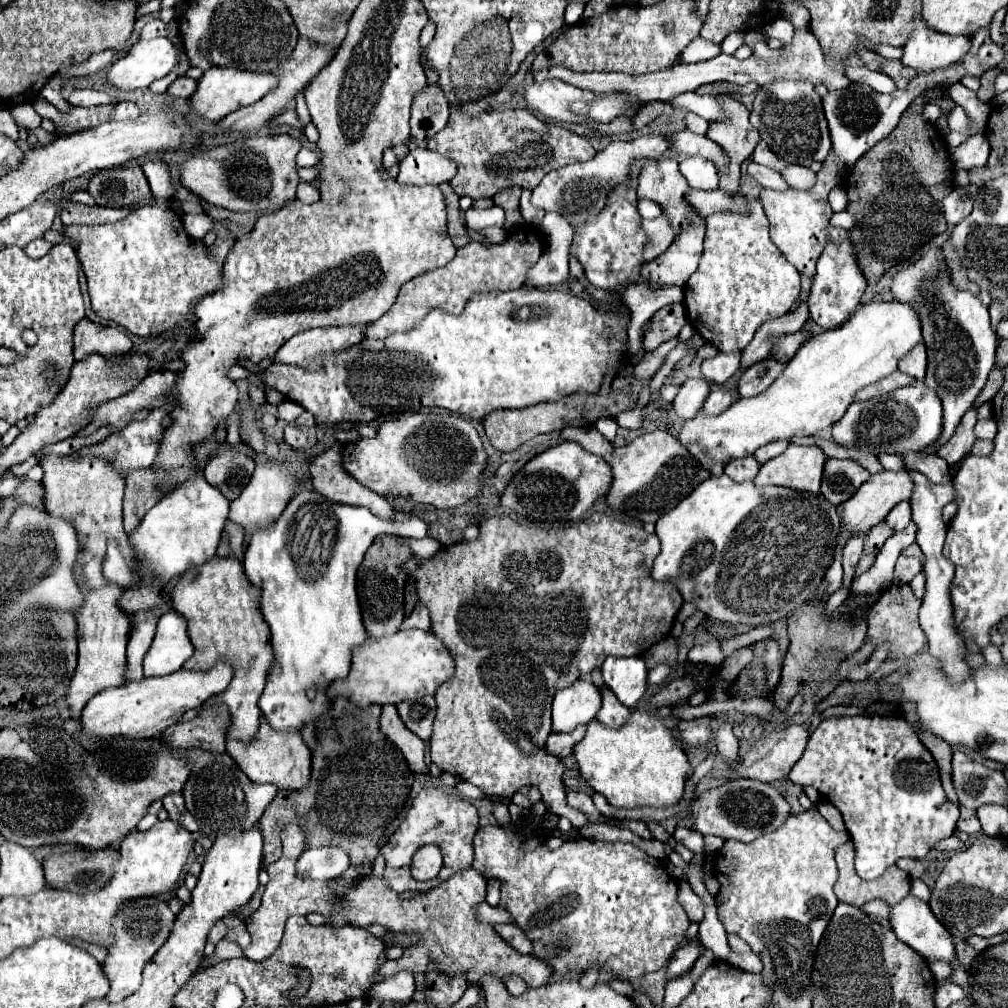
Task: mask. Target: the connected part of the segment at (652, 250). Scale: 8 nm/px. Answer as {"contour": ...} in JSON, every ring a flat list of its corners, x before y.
{"contour":[[660,215,658,219,642,221,642,227,648,237,648,245,644,245,644,259,652,261,654,257,658,257,660,253,664,253,670,247,676,233,672,231,670,219,666,215]]}

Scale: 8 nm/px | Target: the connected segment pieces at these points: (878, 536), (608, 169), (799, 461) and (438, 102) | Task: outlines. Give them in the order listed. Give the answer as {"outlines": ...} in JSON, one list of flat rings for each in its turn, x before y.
{"outlines":[[[880,523,876,527,870,529,870,533,864,539,864,553,878,553,878,549,882,549,884,541,892,535,894,531,890,527,886,527,886,523]],[[652,131,634,141,612,141,602,151,598,151,596,157,584,163,572,163,572,165,554,169,532,191,530,203,544,211,560,213,572,227,576,227,576,221,584,221,584,217,596,217,596,213,600,213,600,209,606,203,606,195,616,185,624,183,636,159,658,159,664,155,664,151,668,149,668,141,664,137,666,137,666,131]],[[790,443,788,449,766,461,754,479,756,487,778,485,796,491,806,491,820,495,820,481,826,455,816,445,796,445]],[[426,85,424,91,412,103,410,117,410,137,418,141,428,141,448,123,450,107,444,95,438,97,438,85]]]}

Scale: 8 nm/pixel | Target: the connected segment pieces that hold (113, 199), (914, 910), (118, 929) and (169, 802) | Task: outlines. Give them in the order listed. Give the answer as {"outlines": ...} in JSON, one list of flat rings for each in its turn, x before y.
{"outlines":[[[138,163,124,169,104,169,90,177,88,193,104,207,138,207,152,197,146,175]],[[912,893,906,895,898,905,892,907,890,913,890,923,894,933,898,935,900,941,904,941,906,945,910,945,916,953,920,953,924,959,936,959,936,961,944,961,950,963,956,957,956,949,954,949,954,937,948,933,948,929,944,929,944,925,934,917,934,913,930,911,928,903,920,901,918,897,914,897]],[[140,897,140,901,128,901,128,905,120,905,120,913,116,913,114,921,114,941,106,949,108,957,102,963,102,971,110,981,110,991,106,995,110,1003,126,999,140,987,142,969,168,939,174,925,174,917,176,915,160,897]],[[170,793,170,795,164,795,164,797,162,797,162,805,164,805,164,809,168,811,170,819,180,823,178,813,186,809,186,807,184,807,184,799,182,799,182,795,180,795,180,793]]]}

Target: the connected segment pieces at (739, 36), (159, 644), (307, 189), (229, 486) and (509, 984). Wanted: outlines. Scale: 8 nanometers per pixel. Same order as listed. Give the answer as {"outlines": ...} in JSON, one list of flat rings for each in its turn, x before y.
{"outlines":[[[736,31,736,33,730,33,730,35,720,43,720,49,722,49,722,53,732,55,740,45,744,45,744,33,742,33,742,31]],[[174,609,166,611,158,619,154,641,144,657,144,677,160,677,178,671,194,647,188,637,188,623]],[[302,181,302,183,298,185,298,199,306,204,316,203,316,201,320,199,320,193,318,193,318,189,316,189,314,185]],[[232,449,214,455,204,469,206,481,212,487,218,487,230,501,242,493,252,473,254,473,254,461,248,455]],[[508,977,506,981,504,981,504,985,506,985,506,989,508,989,508,993,510,995,522,995,526,989,528,989,528,985,520,979,520,977]]]}

